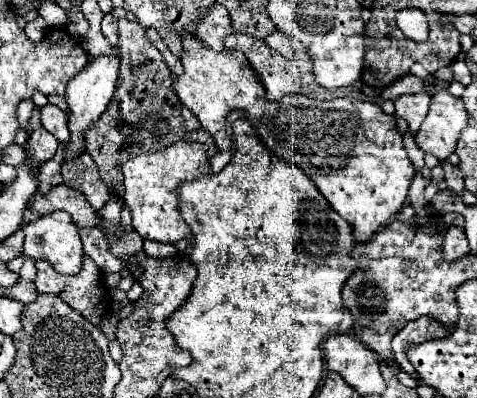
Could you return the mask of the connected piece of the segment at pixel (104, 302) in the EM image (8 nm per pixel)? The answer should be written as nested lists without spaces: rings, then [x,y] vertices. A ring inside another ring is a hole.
[[[85,256],[83,260],[83,270],[75,276],[63,276],[59,272],[55,272],[47,262],[39,260],[35,262],[35,268],[37,268],[37,276],[35,276],[35,286],[39,292],[47,292],[47,294],[55,294],[57,298],[61,298],[63,302],[67,302],[73,310],[77,310],[79,314],[83,314],[89,322],[93,322],[95,326],[101,324],[101,318],[103,314],[109,310],[111,306],[111,296],[109,296],[109,290],[103,286],[103,282],[99,280],[99,268],[97,264]]]

